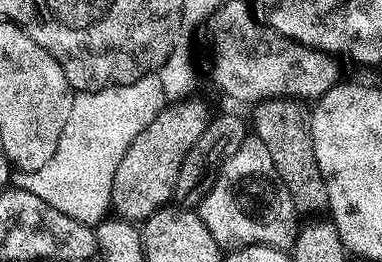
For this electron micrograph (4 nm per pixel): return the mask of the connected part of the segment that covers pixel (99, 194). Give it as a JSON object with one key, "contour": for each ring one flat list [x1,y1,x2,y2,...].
{"contour":[[151,75,120,87,108,87,104,91,75,92,72,111,68,114,68,123,64,123,64,132,60,135,56,155,48,164,40,167,40,171,19,172,16,177,17,188,36,195,36,199,42,199,56,211,80,223,91,227,97,225,111,212,112,179,116,179,116,167,120,167,120,159,124,159,136,135,140,135,140,131,144,131,144,127,148,127,148,123,152,123,152,119,156,119,156,115,160,115,160,111,165,109,167,104,164,86,158,75]]}

